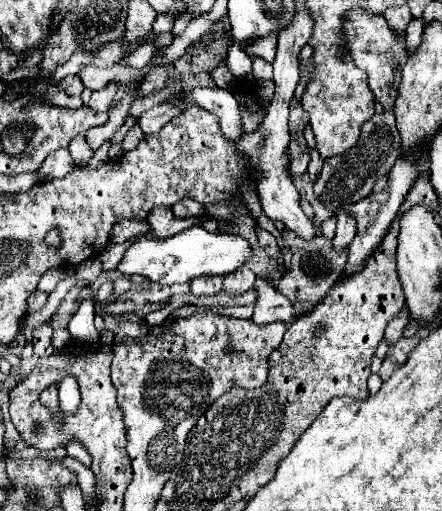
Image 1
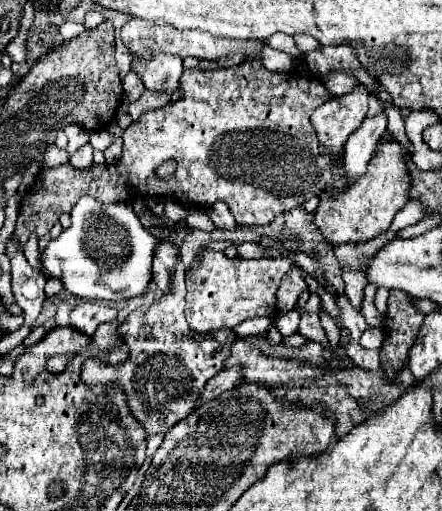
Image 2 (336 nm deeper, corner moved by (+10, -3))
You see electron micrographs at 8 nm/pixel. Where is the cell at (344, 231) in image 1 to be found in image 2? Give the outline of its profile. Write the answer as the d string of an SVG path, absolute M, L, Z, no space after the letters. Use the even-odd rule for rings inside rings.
M376 115L366 117L364 123L350 135L348 143L344 145L344 157L340 163L348 187L364 175L368 161L376 151L376 143L384 133L386 133L386 115Z

